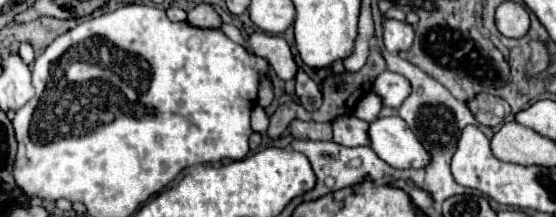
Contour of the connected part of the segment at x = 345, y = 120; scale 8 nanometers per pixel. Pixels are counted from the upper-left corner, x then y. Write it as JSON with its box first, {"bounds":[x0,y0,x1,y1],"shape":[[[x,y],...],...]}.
{"bounds":[333,115,371,147],"shape":[[[343,115],[333,119],[333,141],[345,147],[371,145],[369,123],[363,119],[357,119],[355,115]]]}

